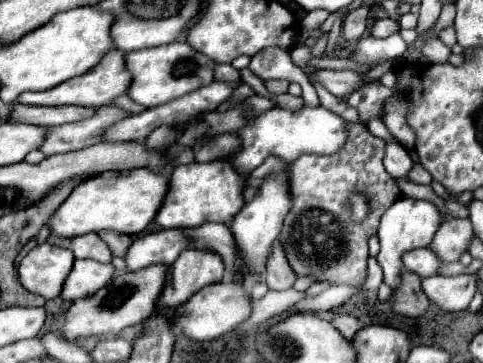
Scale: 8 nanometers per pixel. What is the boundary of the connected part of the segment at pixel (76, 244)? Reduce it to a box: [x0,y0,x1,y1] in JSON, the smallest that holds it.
[46,234,112,262]

